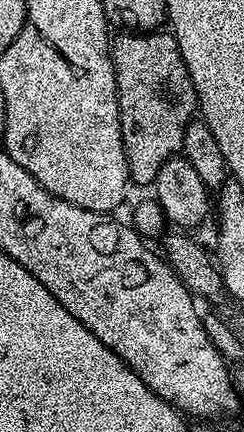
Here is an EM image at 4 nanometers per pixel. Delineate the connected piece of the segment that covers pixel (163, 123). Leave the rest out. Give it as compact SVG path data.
M125 31L122 37L112 42L111 56L113 70L117 76L117 98L121 112L121 134L125 158L129 164L129 176L145 187L152 186L159 175L159 167L172 157L182 152L181 144L184 131L198 112L197 92L189 74L187 63L183 63L183 55L179 51L179 43L169 31Z

